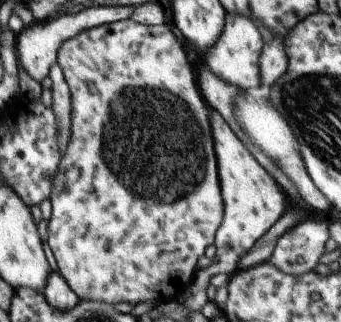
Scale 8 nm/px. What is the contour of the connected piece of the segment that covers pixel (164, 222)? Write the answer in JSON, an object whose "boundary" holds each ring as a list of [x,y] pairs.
{"boundary":[[[130,17],[83,30],[65,40],[58,47],[56,64],[68,85],[71,100],[69,139],[53,174],[48,195],[52,210],[48,219],[46,241],[54,255],[58,272],[79,300],[85,298],[110,304],[121,303],[121,301],[137,304],[149,300],[163,304],[175,300],[189,288],[197,271],[197,260],[203,256],[205,247],[213,243],[215,232],[224,216],[216,157],[213,155],[214,145],[211,145],[213,139],[209,133],[209,121],[207,121],[209,108],[198,87],[195,69],[187,61],[183,47],[167,25],[148,26],[133,21]]]}

